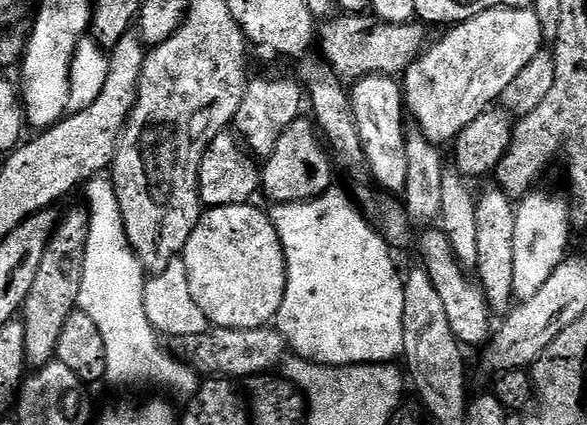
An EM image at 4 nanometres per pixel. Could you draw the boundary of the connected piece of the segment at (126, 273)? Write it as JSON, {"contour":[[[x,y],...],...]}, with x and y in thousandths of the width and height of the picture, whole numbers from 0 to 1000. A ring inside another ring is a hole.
{"contour":[[[158,421],[148,428],[148,445],[147,489],[155,525],[133,727],[153,741],[167,779],[174,779],[174,798],[181,807],[182,894],[198,906],[267,906],[312,939],[324,939],[341,915],[342,880],[305,838],[286,833],[273,814],[274,786],[267,784],[256,751],[249,751],[249,635],[218,569],[198,445],[184,421]]]}

